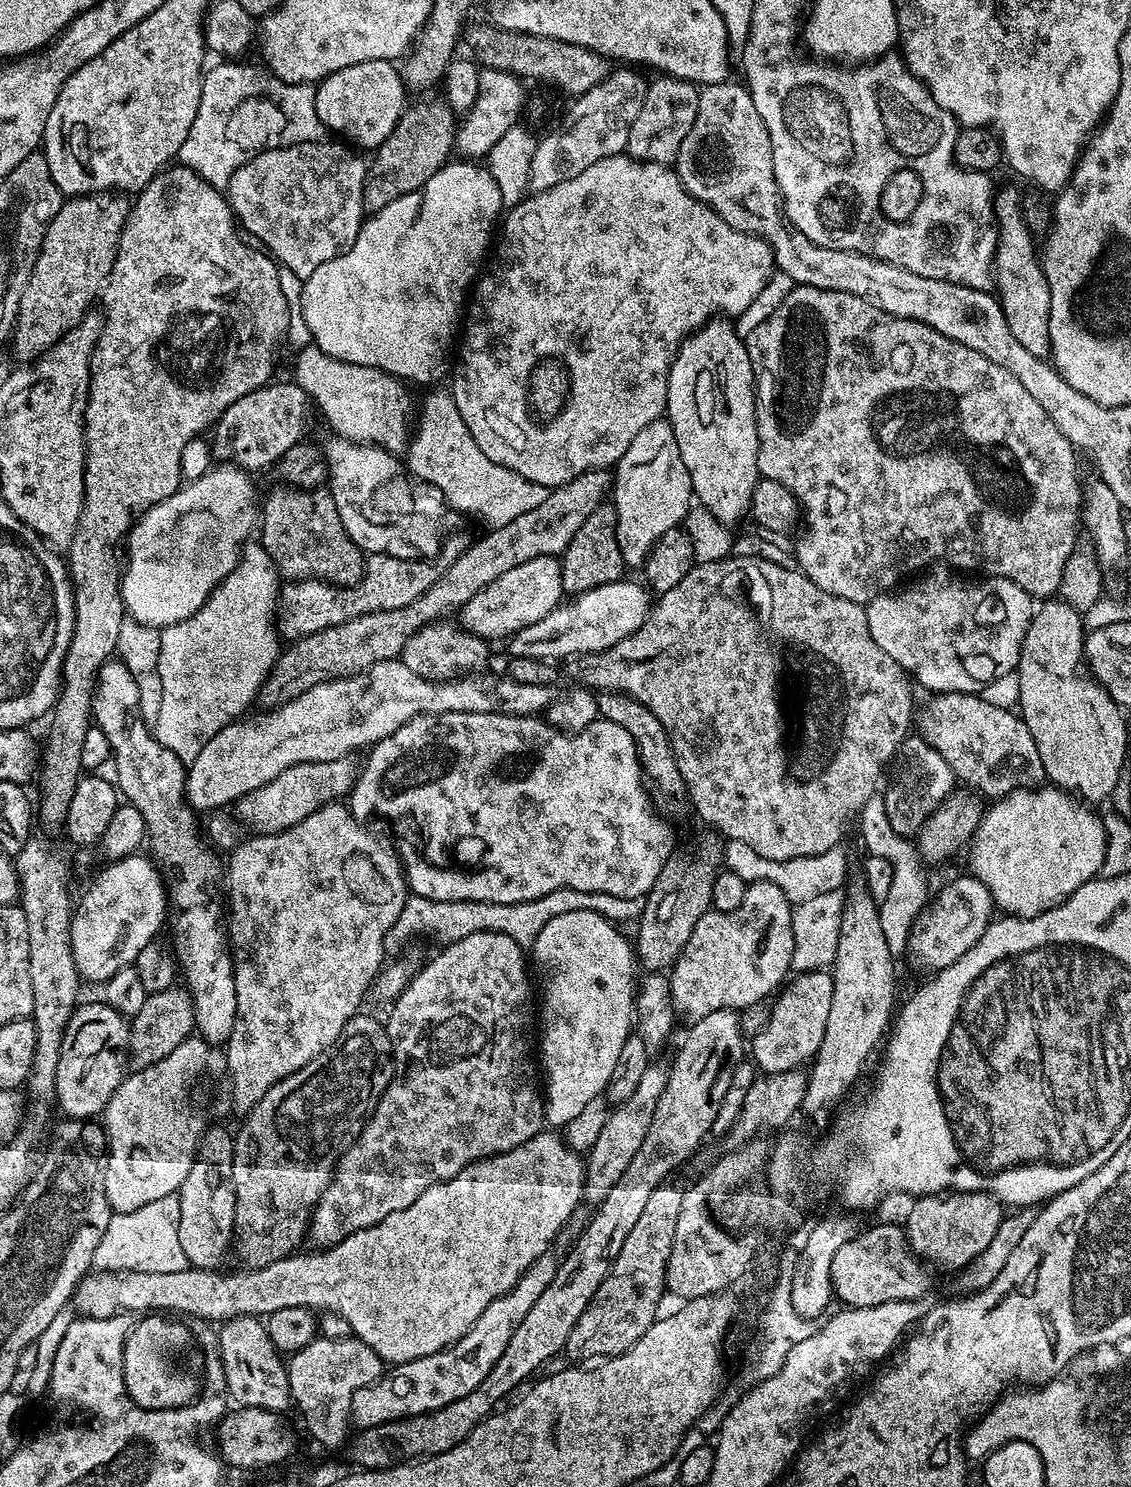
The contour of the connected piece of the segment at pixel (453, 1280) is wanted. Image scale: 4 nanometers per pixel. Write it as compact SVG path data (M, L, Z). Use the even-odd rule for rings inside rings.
M552 1130L538 1133L530 1142L522 1142L522 1146L514 1146L514 1150L506 1150L497 1156L487 1156L484 1160L476 1160L466 1170L454 1174L454 1178L438 1182L430 1186L430 1190L422 1190L415 1202L410 1202L406 1210L398 1210L382 1222L370 1226L366 1230L358 1230L342 1242L330 1244L326 1248L311 1250L305 1256L293 1254L283 1256L278 1262L270 1262L265 1268L253 1268L251 1270L239 1270L240 1272L224 1272L225 1270L213 1270L210 1268L194 1268L191 1266L177 1267L174 1274L146 1274L145 1272L101 1272L96 1275L89 1274L80 1281L74 1293L74 1308L80 1316L93 1316L94 1318L106 1318L107 1316L118 1316L121 1314L183 1314L188 1316L201 1316L204 1322L223 1322L237 1316L259 1316L267 1317L269 1313L285 1309L287 1307L304 1307L311 1310L327 1310L341 1315L352 1327L351 1335L361 1340L378 1358L388 1366L408 1366L413 1360L426 1358L438 1350L450 1347L462 1334L466 1334L482 1318L482 1310L494 1302L494 1298L504 1296L522 1278L522 1274L530 1265L545 1252L549 1251L548 1244L559 1237L560 1231L565 1224L577 1215L579 1204L582 1204L584 1194L585 1157L564 1142L563 1135Z

